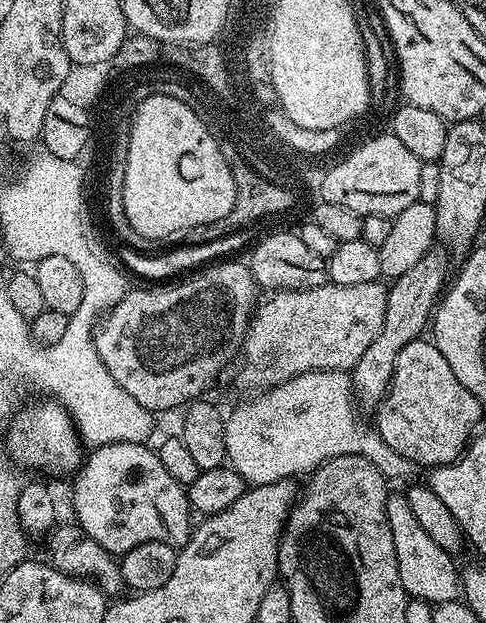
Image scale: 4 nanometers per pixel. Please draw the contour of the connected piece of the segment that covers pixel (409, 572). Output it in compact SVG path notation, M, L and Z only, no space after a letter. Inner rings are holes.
M387 495L388 526L392 530L392 546L396 546L396 566L400 570L400 582L407 597L427 600L435 606L457 600L460 596L460 572L454 569L455 557L440 550L432 538L420 527L420 522L412 515L412 506L408 506L405 495Z

